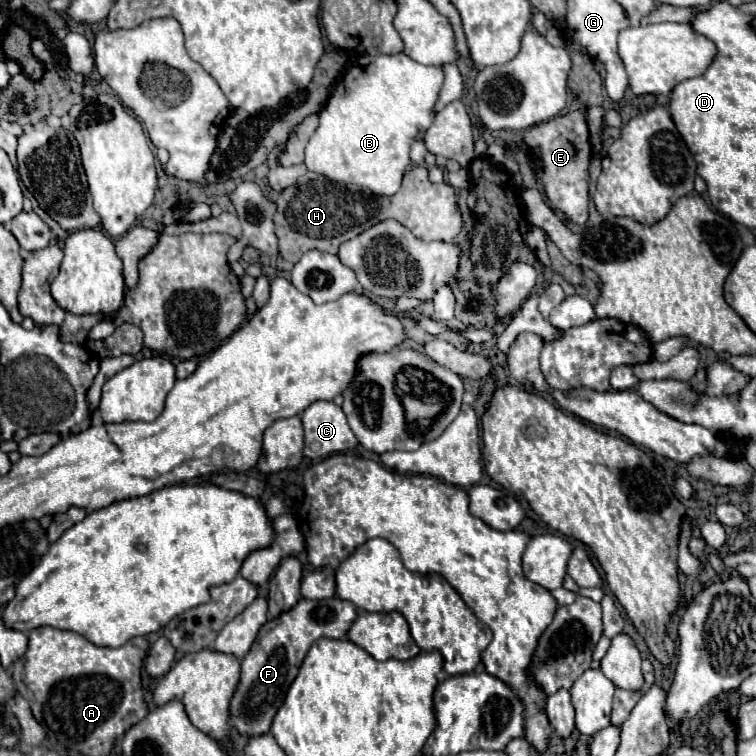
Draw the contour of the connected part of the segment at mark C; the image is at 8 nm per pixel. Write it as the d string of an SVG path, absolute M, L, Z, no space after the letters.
M314 401L300 417L306 435L304 455L308 459L322 459L358 445L342 407L332 401Z

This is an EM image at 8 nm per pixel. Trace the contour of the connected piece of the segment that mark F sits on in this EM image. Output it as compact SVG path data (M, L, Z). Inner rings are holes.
M338 597L310 601L300 599L296 607L282 613L278 619L268 621L254 641L252 649L246 653L240 665L240 681L230 701L230 725L238 731L238 735L252 739L258 735L266 735L272 727L272 719L280 705L284 703L286 691L298 675L302 659L306 657L310 645L320 637L344 639L348 635L348 627L354 623L358 611L350 601L342 601Z

